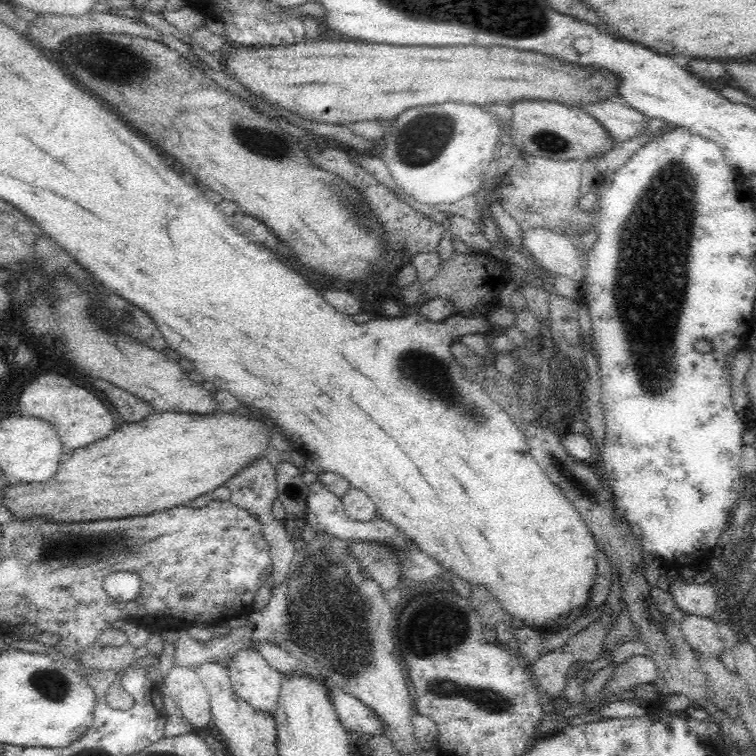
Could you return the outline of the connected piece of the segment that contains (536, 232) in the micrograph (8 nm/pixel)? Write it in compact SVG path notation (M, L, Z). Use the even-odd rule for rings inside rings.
M534 228L522 233L522 244L536 258L540 269L549 269L551 273L575 281L583 278L583 257L572 245L571 237L546 228Z

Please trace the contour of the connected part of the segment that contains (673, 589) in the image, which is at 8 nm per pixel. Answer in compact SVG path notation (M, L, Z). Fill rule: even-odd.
M682 574L671 582L669 592L678 615L694 614L711 618L718 604L715 584L686 584Z

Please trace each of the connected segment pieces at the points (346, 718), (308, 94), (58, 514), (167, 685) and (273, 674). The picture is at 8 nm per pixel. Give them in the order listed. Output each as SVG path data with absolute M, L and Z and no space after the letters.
M334 685L329 686L330 703L334 705L341 725L350 731L368 735L384 735L385 724L378 715L356 699Z
M330 38L324 40L318 40L318 42L300 42L300 44L294 44L294 46L276 46L276 48L258 48L256 50L256 54L254 54L254 50L246 50L246 47L240 47L235 45L230 56L223 56L219 53L220 56L223 57L224 62L226 63L227 74L233 78L234 80L240 82L240 84L247 90L252 92L256 92L256 94L262 94L266 100L270 104L279 106L280 108L285 108L287 111L294 112L294 114L307 119L309 121L315 121L317 123L327 123L327 124L335 124L335 125L346 125L350 122L359 122L362 120L376 120L382 121L383 123L387 124L388 120L392 120L398 117L402 112L409 110L410 108L415 108L416 106L427 106L430 104L442 104L442 102L464 102L464 104L478 104L478 106L484 106L484 104L492 104L492 102L518 102L518 100L522 100L522 98L528 98L528 100L542 100L546 102L558 102L560 104L568 105L571 107L578 107L584 108L584 106L590 106L590 104L596 104L596 102L602 102L605 100L617 100L618 98L618 88L622 88L621 78L617 78L617 76L612 76L612 74L608 74L608 72L590 72L590 70L584 70L584 68L578 68L578 66L572 66L572 64L564 64L564 62L560 62L558 58L548 58L548 56L544 56L544 54L536 54L536 52L524 52L524 50L514 50L514 48L502 48L502 46L492 46L492 48L482 48L482 46L444 46L444 48L434 48L434 46L396 46L396 45L389 45L386 43L380 44L364 44L364 42L330 42Z
M156 411L138 422L124 424L114 430L102 442L94 442L72 454L64 454L58 466L58 474L50 482L12 482L2 490L2 503L9 514L18 519L46 517L54 522L80 522L80 520L108 520L126 518L134 514L150 514L186 504L202 494L216 490L226 480L236 476L256 458L265 456L270 438L270 428L258 420L240 414L214 412L208 416L194 413Z
M172 667L161 681L164 694L176 703L178 715L194 728L206 728L212 722L210 695L195 669Z
M255 648L238 650L227 659L226 669L236 696L260 714L275 713L283 676Z

